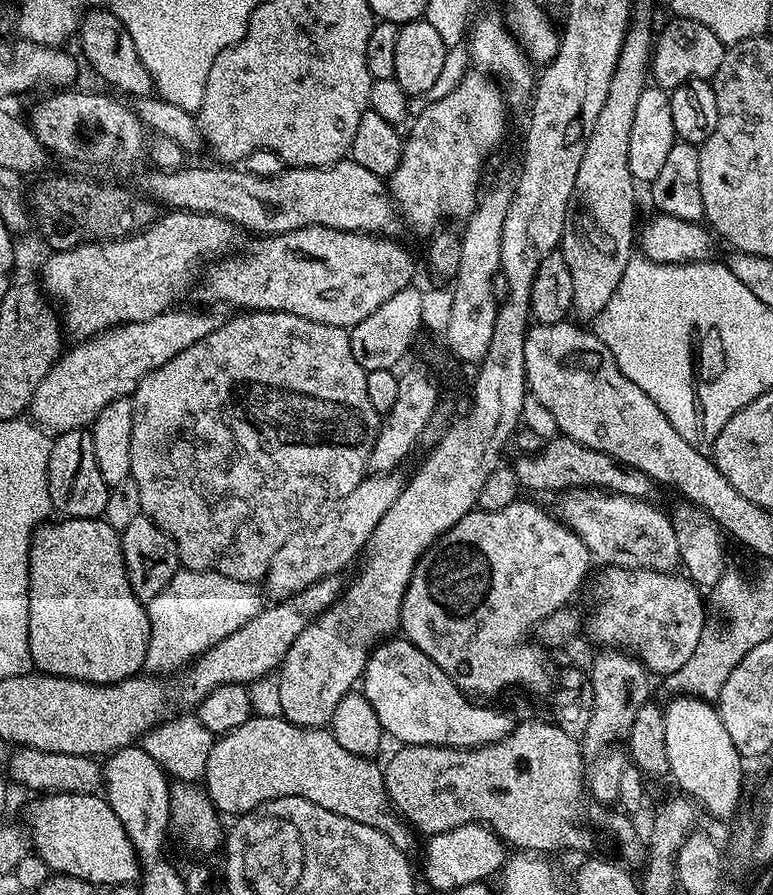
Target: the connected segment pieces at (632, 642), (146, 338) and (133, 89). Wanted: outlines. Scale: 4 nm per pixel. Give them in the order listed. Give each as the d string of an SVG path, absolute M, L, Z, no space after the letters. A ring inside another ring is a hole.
M607 566L599 570L590 580L596 605L586 620L588 640L608 650L631 652L649 673L657 672L660 678L682 670L706 631L701 589L675 571Z
M216 306L200 310L204 312L176 311L169 310L154 318L146 318L146 322L119 324L116 328L108 328L96 336L91 336L89 340L73 343L71 345L73 348L69 352L67 349L56 359L54 366L50 366L46 378L42 378L38 390L34 390L30 409L31 419L49 434L88 428L98 418L98 414L102 414L102 410L110 406L110 402L131 397L143 376L158 370L158 366L170 362L170 358L182 354L186 346L194 346L194 342L202 342L206 334L214 334L214 330L218 330L218 326L222 326L226 319L225 313L220 313L223 311Z
M111 7L91 8L82 19L78 29L78 41L88 64L114 88L130 95L130 98L153 95L152 79L142 66L142 58L138 58L138 50L134 50L134 38L130 38L130 30L122 26L122 22L112 13Z

